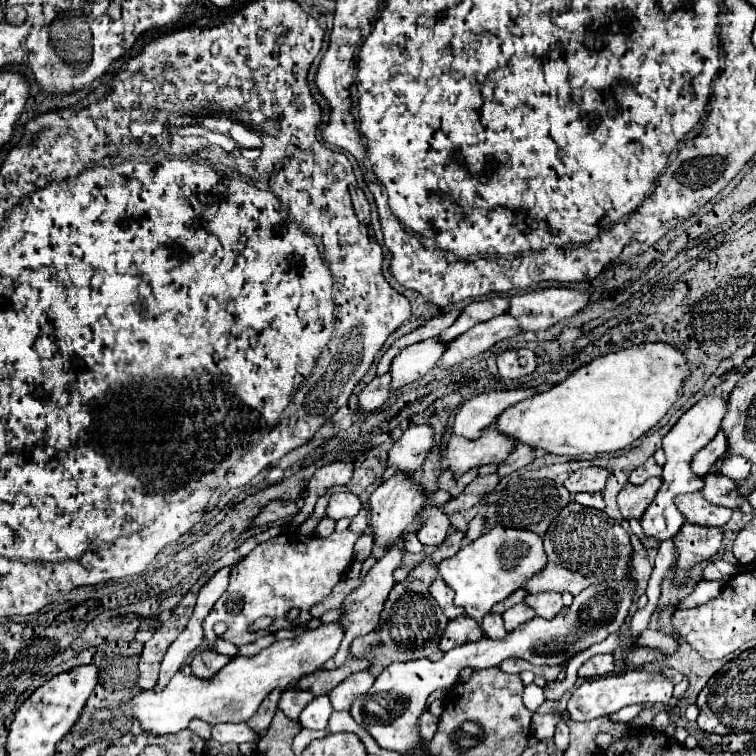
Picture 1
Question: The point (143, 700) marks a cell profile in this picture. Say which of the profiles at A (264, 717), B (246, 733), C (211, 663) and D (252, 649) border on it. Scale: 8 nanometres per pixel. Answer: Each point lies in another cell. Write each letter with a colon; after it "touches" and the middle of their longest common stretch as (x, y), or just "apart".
A: touches (262, 701)
B: touches (228, 722)
C: touches (211, 676)
D: touches (259, 652)

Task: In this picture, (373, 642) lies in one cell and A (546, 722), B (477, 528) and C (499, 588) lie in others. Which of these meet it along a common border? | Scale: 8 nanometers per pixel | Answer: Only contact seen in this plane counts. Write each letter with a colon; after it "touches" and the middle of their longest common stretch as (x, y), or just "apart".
A: apart
B: touches (462, 539)
C: touches (444, 559)

